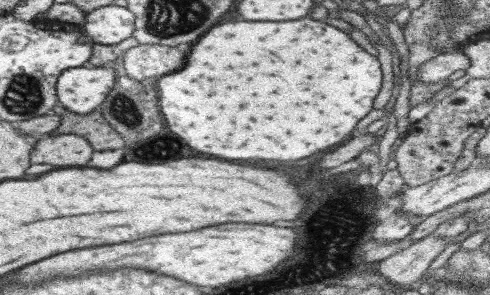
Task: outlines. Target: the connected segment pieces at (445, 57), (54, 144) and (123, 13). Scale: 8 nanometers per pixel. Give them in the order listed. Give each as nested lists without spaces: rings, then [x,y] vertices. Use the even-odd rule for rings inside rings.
[[[441,53],[418,66],[416,79],[422,83],[443,81],[457,70],[465,71],[469,65],[464,53]]]
[[[42,135],[29,158],[31,164],[51,164],[51,166],[85,166],[91,158],[91,146],[79,135]]]
[[[113,5],[90,10],[84,15],[80,29],[93,43],[114,45],[126,42],[134,29],[134,16],[127,7]]]

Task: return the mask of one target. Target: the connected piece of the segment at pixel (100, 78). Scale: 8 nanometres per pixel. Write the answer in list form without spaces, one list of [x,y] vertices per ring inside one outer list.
[[[110,65],[62,70],[55,81],[58,104],[75,114],[90,113],[104,101],[115,79]]]

